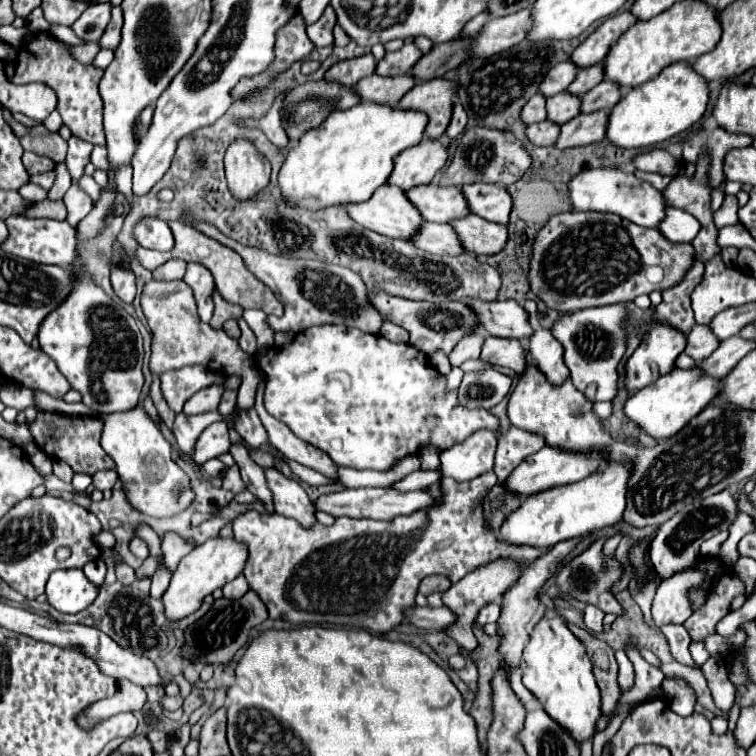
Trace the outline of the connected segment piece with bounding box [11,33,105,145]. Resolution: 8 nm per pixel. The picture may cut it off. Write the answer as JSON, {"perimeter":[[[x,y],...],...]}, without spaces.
{"perimeter":[[[51,33],[35,35],[31,43],[19,49],[19,61],[15,67],[15,75],[11,81],[15,83],[43,83],[51,87],[59,99],[57,111],[63,119],[63,123],[71,129],[73,135],[93,143],[93,145],[105,145],[105,133],[103,133],[103,101],[99,94],[99,79],[103,71],[95,69],[93,65],[83,65],[75,61]]]}

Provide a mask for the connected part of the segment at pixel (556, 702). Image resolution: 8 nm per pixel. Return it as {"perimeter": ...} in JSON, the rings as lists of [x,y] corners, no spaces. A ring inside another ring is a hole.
{"perimeter":[[[545,615],[533,625],[529,645],[523,649],[521,675],[523,685],[535,693],[543,709],[563,727],[571,729],[571,735],[579,743],[593,735],[595,721],[601,715],[601,697],[593,677],[593,665],[583,643],[569,631],[561,615]]]}

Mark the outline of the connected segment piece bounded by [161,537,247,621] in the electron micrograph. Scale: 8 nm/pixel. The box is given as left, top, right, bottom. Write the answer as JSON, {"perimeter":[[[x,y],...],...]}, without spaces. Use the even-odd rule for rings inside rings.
{"perimeter":[[[215,537],[205,541],[203,545],[197,545],[189,555],[181,559],[167,591],[161,597],[161,603],[165,607],[165,617],[169,621],[179,621],[195,613],[203,605],[203,599],[207,595],[211,595],[215,589],[221,589],[225,583],[229,583],[243,571],[245,559],[247,559],[247,547],[235,539]]]}

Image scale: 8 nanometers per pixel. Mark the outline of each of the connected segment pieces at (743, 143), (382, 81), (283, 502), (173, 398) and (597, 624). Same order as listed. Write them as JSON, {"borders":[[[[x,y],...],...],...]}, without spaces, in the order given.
{"borders":[[[[719,127],[717,129],[703,129],[693,139],[685,141],[683,159],[695,163],[701,153],[709,153],[711,155],[709,177],[711,177],[713,187],[717,187],[725,179],[725,175],[723,175],[723,157],[725,157],[725,153],[729,149],[747,147],[747,145],[751,145],[751,137],[729,135],[729,133],[723,133]]],[[[405,73],[399,77],[379,77],[371,75],[359,81],[353,91],[359,95],[361,101],[371,101],[379,105],[397,105],[401,97],[415,85],[415,79]]],[[[267,467],[265,477],[267,477],[267,485],[273,493],[275,513],[281,513],[285,517],[295,517],[303,527],[307,527],[315,521],[315,517],[313,517],[315,509],[311,505],[311,499],[297,479],[283,475],[275,467]]],[[[193,365],[193,367],[183,367],[183,369],[175,369],[171,371],[171,383],[161,383],[161,391],[165,401],[169,403],[169,407],[179,413],[187,401],[187,397],[191,397],[191,393],[211,385],[211,383],[223,383],[225,377],[215,377],[215,373],[211,373],[209,369],[203,369],[201,365]]],[[[585,605],[585,627],[591,629],[593,633],[603,631],[603,617],[605,617],[605,613],[599,607]]]]}

